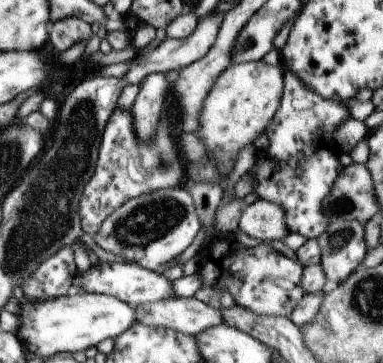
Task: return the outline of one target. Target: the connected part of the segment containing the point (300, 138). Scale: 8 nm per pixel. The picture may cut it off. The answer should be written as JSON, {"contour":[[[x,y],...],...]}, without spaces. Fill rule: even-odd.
{"contour":[[[283,69],[280,104],[264,133],[268,141],[267,156],[277,160],[277,170],[269,180],[265,180],[265,174],[257,174],[257,168],[253,166],[246,173],[254,180],[251,192],[256,194],[257,200],[281,207],[288,233],[297,233],[305,240],[317,240],[329,228],[329,222],[321,212],[321,202],[342,169],[337,158],[339,150],[334,146],[332,137],[336,127],[347,118],[350,118],[349,112],[341,101],[322,98],[309,90],[291,70]],[[291,160],[297,164],[297,174],[289,164],[285,170],[283,164],[279,164]]]}

